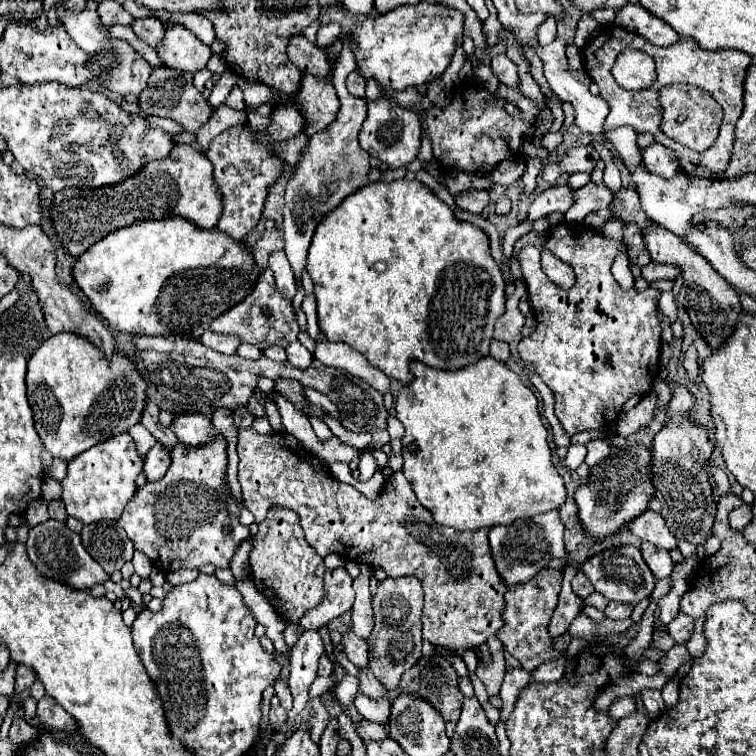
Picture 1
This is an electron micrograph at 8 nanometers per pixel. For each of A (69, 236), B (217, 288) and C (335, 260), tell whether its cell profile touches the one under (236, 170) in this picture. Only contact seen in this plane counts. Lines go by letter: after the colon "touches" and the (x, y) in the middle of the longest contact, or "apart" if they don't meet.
A: touches (217, 189)
B: touches (229, 236)
C: apart

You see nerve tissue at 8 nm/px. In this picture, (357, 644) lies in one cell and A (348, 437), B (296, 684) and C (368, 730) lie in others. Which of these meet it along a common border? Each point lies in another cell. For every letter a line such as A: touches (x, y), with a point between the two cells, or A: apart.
A: apart
B: apart
C: apart

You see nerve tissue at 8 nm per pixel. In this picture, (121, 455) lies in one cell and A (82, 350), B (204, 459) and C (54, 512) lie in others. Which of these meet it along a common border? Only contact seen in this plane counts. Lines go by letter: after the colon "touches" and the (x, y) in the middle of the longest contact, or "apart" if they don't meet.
A: touches (97, 443)
B: touches (126, 503)
C: touches (65, 507)

